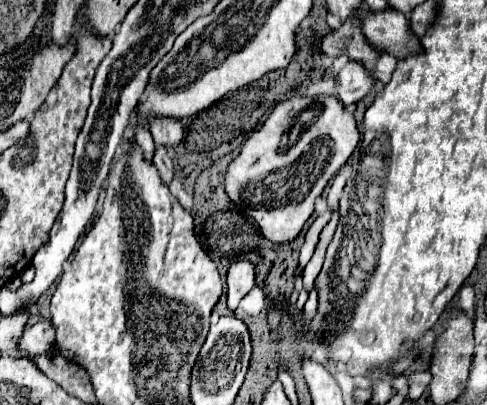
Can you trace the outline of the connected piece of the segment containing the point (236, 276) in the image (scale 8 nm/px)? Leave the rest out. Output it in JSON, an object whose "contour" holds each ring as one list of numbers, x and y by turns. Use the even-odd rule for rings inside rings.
{"contour":[[240,260,240,262,234,262,230,268,228,268,228,308,230,310,236,310,238,308,238,302,254,288,254,266,248,262,248,260]]}

